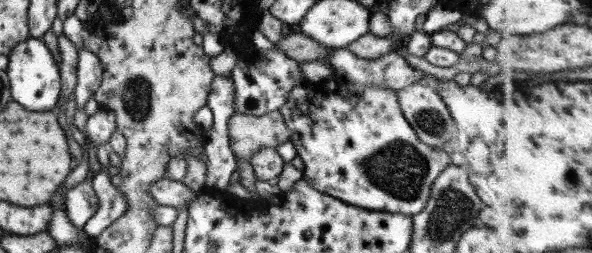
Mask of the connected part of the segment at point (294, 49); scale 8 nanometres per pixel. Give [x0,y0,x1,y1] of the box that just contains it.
[274,33,330,64]

